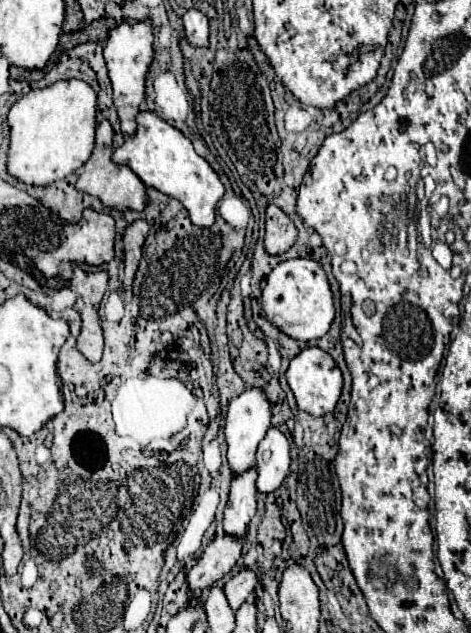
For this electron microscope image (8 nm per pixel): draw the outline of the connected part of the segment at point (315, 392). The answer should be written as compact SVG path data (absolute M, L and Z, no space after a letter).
M311 346L311 348L305 348L301 354L297 354L291 360L291 364L285 372L285 378L295 396L299 410L303 410L315 418L325 416L335 410L337 400L341 396L341 388L343 388L343 376L341 376L341 370L337 368L337 364L333 362L333 358L327 352L323 352L321 348Z

